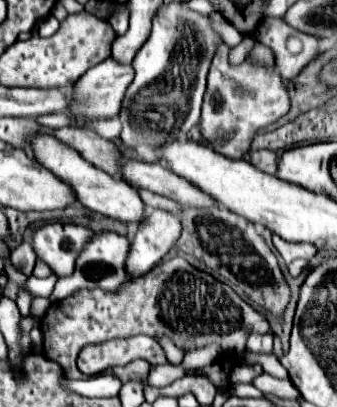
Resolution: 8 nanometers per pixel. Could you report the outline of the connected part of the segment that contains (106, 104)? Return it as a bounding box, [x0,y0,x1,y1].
[71,57,133,125]

